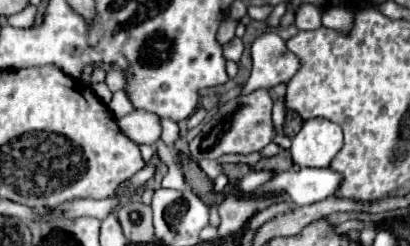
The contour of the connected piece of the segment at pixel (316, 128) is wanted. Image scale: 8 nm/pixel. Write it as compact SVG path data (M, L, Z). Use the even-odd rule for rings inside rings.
M311 118L291 142L291 158L299 166L327 168L343 146L341 126L325 118Z

